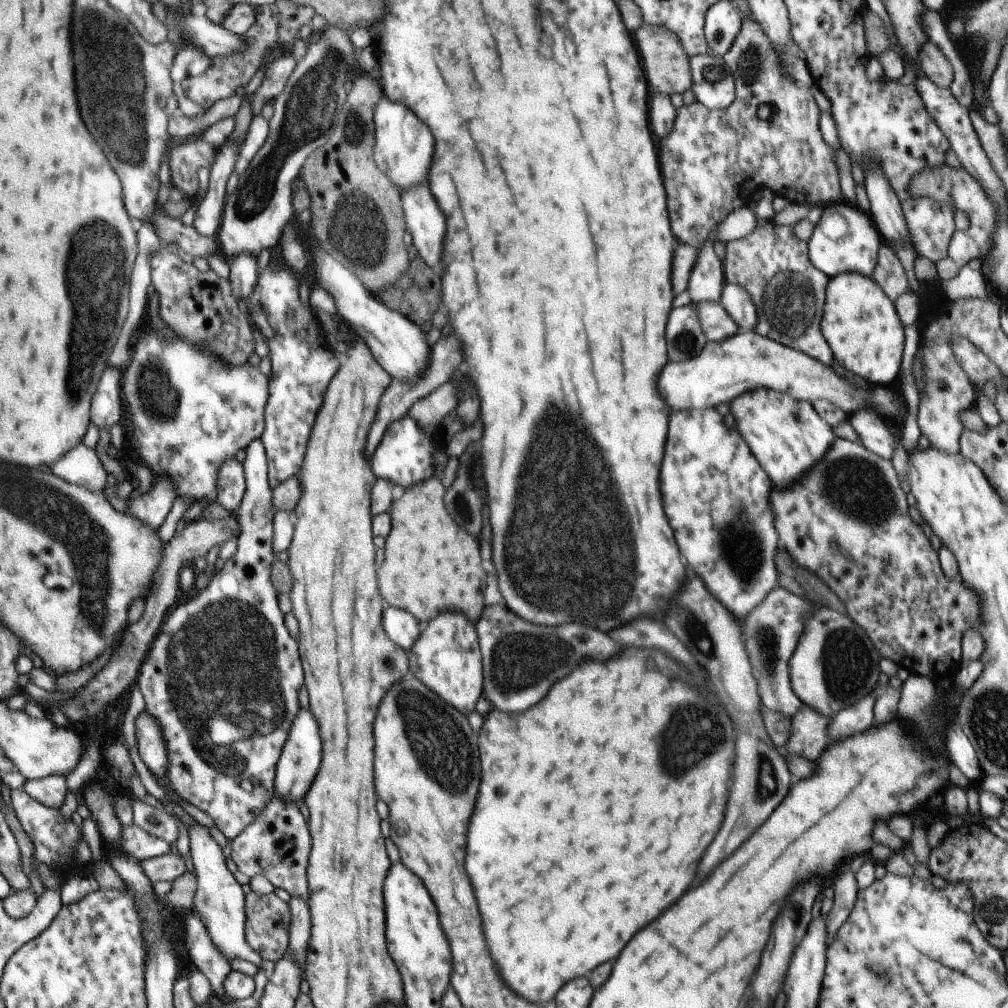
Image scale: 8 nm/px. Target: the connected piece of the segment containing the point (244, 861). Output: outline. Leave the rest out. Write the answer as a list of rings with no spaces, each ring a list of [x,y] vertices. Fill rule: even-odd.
[[[274,794],[262,814],[231,841],[230,848],[230,858],[237,871],[248,878],[263,875],[275,888],[283,888],[291,897],[307,902],[306,872],[310,834],[308,824],[297,809],[297,803],[286,803]]]

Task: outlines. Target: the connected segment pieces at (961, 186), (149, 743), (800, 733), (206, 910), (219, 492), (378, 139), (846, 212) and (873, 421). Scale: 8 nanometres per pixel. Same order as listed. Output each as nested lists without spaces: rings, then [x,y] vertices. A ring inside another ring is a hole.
[[[935,165],[917,171],[910,179],[908,191],[912,197],[925,197],[939,204],[949,205],[956,211],[961,210],[969,220],[965,231],[954,231],[948,242],[947,254],[956,266],[961,267],[967,259],[985,262],[992,246],[992,234],[996,227],[994,217],[997,214],[994,202],[986,195],[984,188],[963,168],[948,165]]]
[[[141,711],[134,722],[134,735],[139,758],[150,770],[153,777],[159,778],[164,784],[166,792],[171,796],[178,794],[168,785],[166,774],[168,771],[167,749],[161,727],[147,712]]]
[[[803,706],[794,715],[793,722],[790,722],[789,740],[785,744],[787,754],[801,756],[803,760],[815,762],[821,754],[821,750],[829,744],[825,736],[827,720],[813,709]]]
[[[193,821],[188,828],[189,850],[194,866],[196,891],[192,904],[195,904],[198,914],[195,915],[205,927],[214,947],[230,961],[232,958],[242,958],[261,968],[262,958],[245,942],[244,939],[244,898],[241,885],[234,879],[232,873],[225,867],[221,848],[209,835],[209,829]]]
[[[234,456],[220,462],[216,472],[215,492],[216,501],[235,515],[244,493],[244,472],[242,463]]]
[[[382,96],[373,111],[374,143],[373,154],[375,166],[399,189],[405,190],[425,184],[431,152],[433,152],[433,136],[429,128],[417,120],[413,112],[406,106],[393,102]]]
[[[841,200],[822,207],[818,222],[806,242],[808,261],[827,278],[840,272],[858,272],[870,277],[875,266],[881,238],[872,219],[856,205]]]
[[[857,410],[849,416],[849,424],[853,426],[855,434],[869,452],[890,460],[895,438],[885,430],[881,418],[871,410]]]

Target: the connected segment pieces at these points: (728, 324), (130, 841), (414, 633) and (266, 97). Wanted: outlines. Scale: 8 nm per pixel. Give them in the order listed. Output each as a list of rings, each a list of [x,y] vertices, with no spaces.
[[[699,301],[690,304],[694,307],[694,313],[707,341],[720,341],[739,332],[738,326],[719,301]]]
[[[133,823],[122,825],[120,845],[138,862],[169,853],[168,842],[147,834],[145,830]]]
[[[391,606],[383,610],[381,622],[385,634],[406,652],[417,640],[421,629],[418,620],[412,614],[402,608]]]
[[[289,55],[273,59],[267,68],[267,72],[265,72],[261,86],[253,92],[253,98],[250,102],[252,116],[259,113],[265,103],[271,102],[283,90],[295,65],[296,61]]]

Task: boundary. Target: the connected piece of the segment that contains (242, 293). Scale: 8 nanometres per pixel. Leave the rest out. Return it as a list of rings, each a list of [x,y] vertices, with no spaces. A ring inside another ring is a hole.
[[[237,255],[228,262],[228,283],[235,300],[246,300],[252,293],[256,283],[255,257],[252,255]]]

